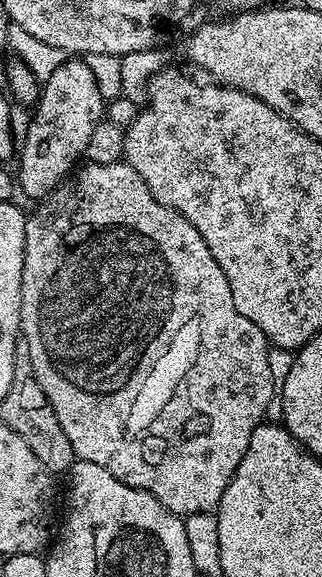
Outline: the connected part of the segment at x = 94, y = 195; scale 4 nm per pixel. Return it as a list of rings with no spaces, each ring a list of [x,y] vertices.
[[[123,160],[97,165],[81,164],[50,196],[43,198],[37,205],[40,206],[33,213],[29,212],[24,218],[20,332],[22,340],[30,347],[30,363],[34,367],[38,387],[42,387],[42,391],[46,391],[46,399],[50,399],[50,407],[54,407],[54,415],[58,415],[58,423],[62,423],[62,431],[66,431],[66,439],[70,439],[70,447],[79,460],[86,463],[98,463],[98,467],[106,467],[106,471],[110,471],[110,475],[114,475],[114,479],[154,495],[154,499],[158,499],[158,503],[162,503],[162,507],[166,507],[171,513],[177,513],[182,518],[195,513],[215,511],[220,506],[220,500],[230,479],[234,479],[234,471],[238,471],[238,463],[242,463],[242,455],[246,455],[246,447],[250,447],[250,435],[254,435],[254,431],[265,420],[264,412],[269,412],[271,399],[278,387],[271,379],[267,359],[270,346],[266,335],[258,327],[254,327],[254,323],[250,323],[250,319],[246,319],[246,315],[242,315],[242,311],[238,311],[238,307],[234,307],[234,295],[230,295],[230,283],[226,283],[226,275],[222,275],[222,267],[218,267],[218,259],[214,259],[214,255],[210,255],[210,247],[206,247],[206,239],[202,239],[202,235],[198,235],[198,231],[181,213],[158,203],[158,199],[154,199],[154,195],[150,195],[150,187],[146,187],[142,175],[138,175],[138,171],[134,171],[134,167],[130,167]]]

